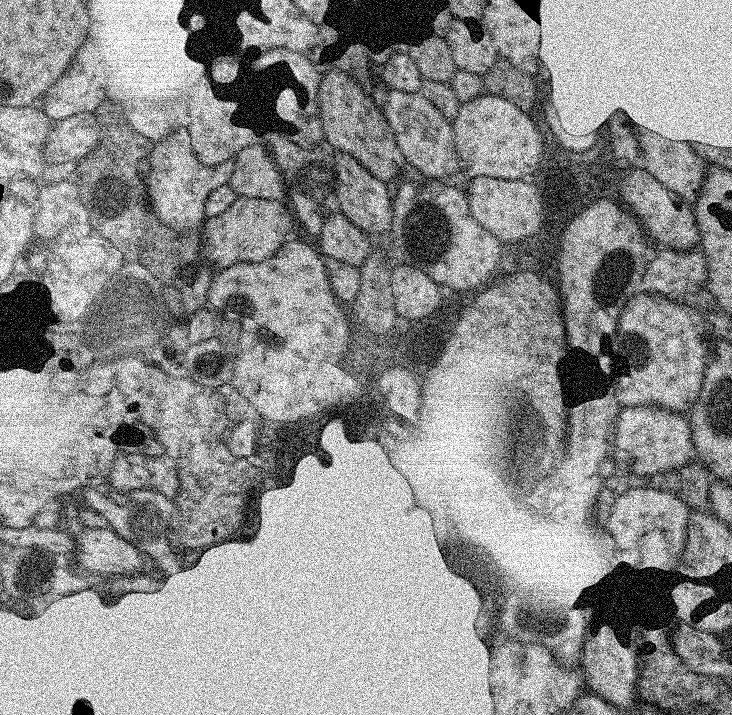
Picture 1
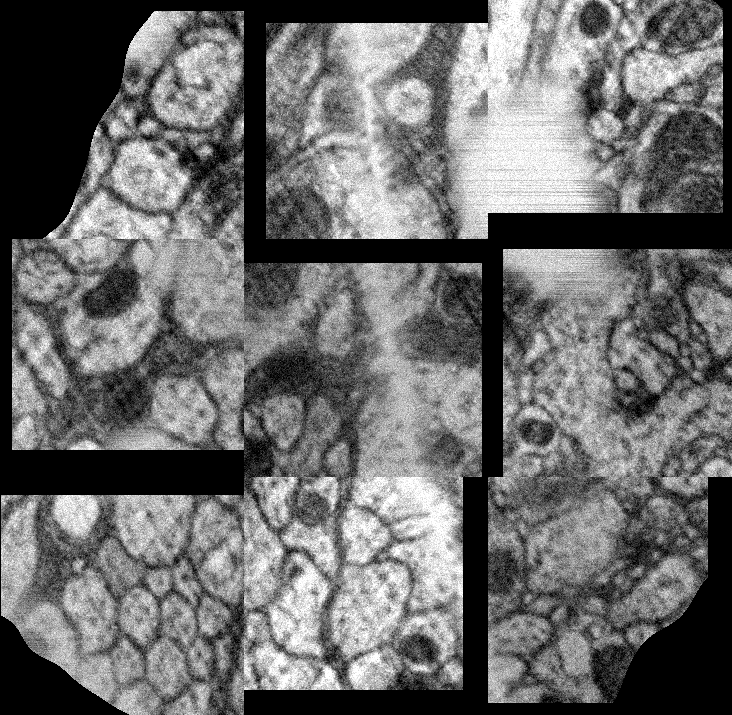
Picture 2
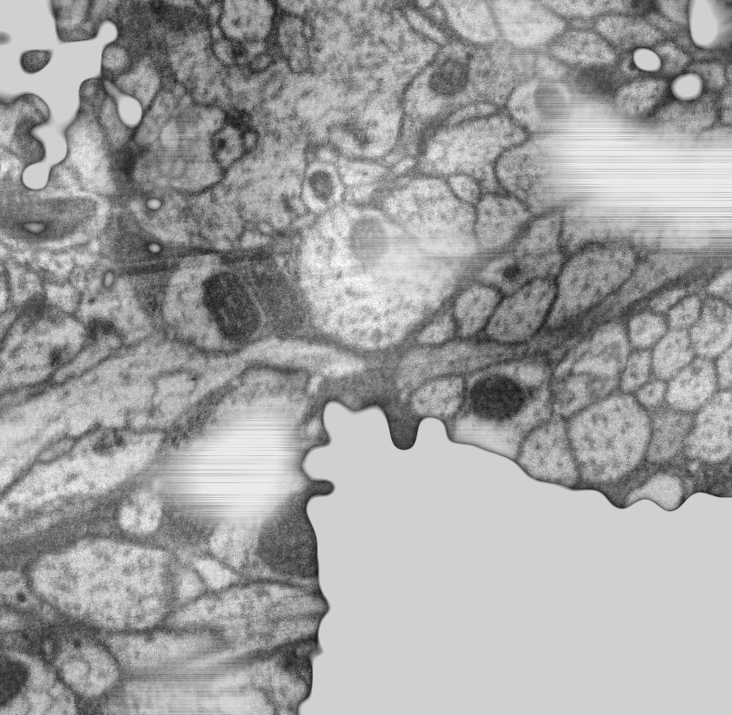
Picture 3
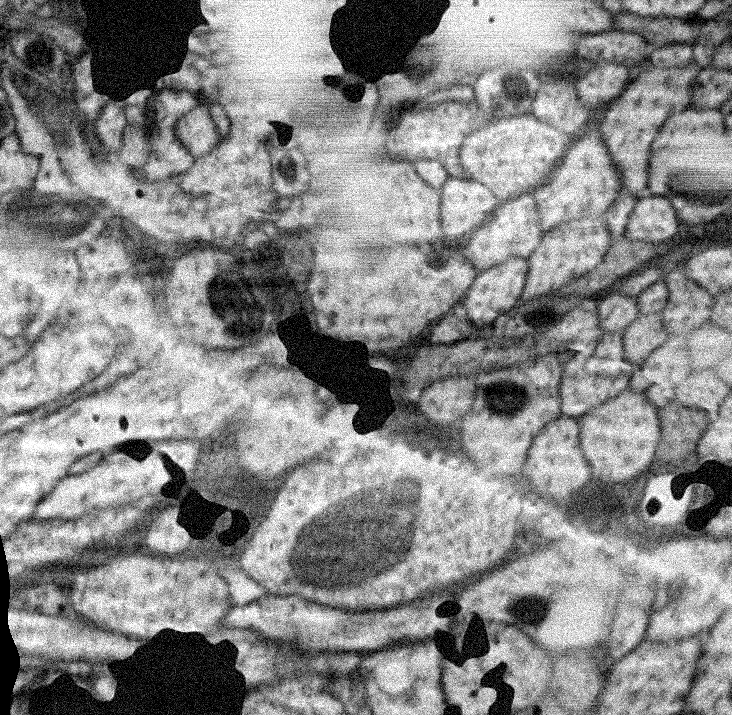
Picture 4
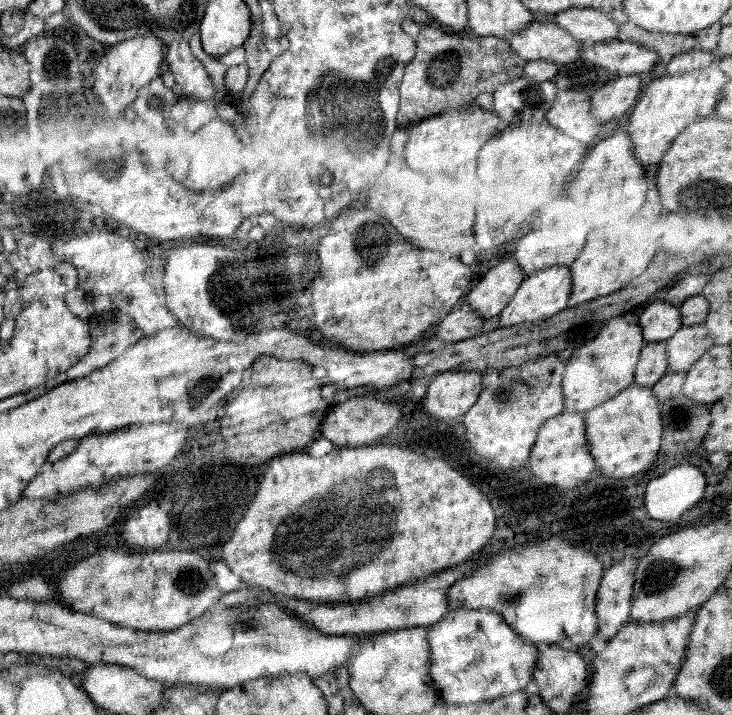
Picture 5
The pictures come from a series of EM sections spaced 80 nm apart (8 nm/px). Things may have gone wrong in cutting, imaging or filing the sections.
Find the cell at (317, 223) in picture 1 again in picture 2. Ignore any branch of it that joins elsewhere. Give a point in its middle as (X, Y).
(312, 530)

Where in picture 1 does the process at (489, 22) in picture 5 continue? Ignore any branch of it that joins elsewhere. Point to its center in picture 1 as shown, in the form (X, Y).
(82, 89)

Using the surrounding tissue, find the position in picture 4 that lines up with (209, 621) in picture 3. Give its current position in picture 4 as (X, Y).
(240, 634)

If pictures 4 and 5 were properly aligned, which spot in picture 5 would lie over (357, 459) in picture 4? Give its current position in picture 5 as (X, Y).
(334, 451)

